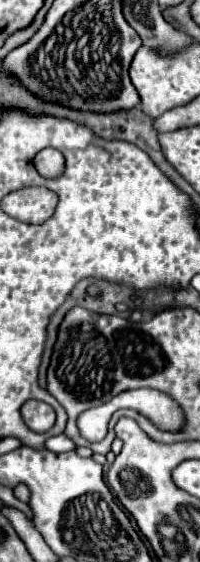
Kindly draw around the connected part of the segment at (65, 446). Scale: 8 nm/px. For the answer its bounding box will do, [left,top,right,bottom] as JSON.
[45,434,75,452]

